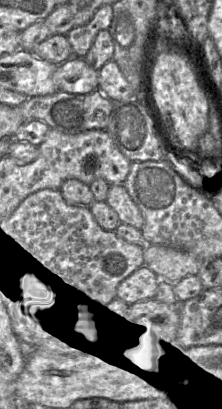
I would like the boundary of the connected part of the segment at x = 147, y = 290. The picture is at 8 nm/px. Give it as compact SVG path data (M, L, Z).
M147 266L133 271L117 286L117 300L128 306L156 297L159 277Z

